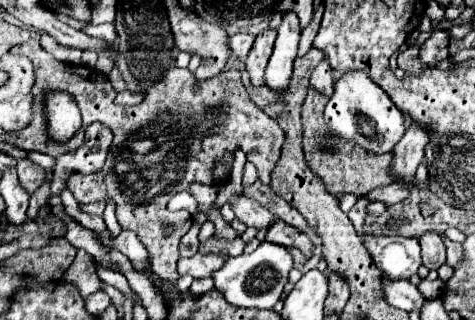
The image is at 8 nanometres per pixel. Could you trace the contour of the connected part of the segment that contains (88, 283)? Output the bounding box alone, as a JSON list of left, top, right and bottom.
[62,250,102,298]

